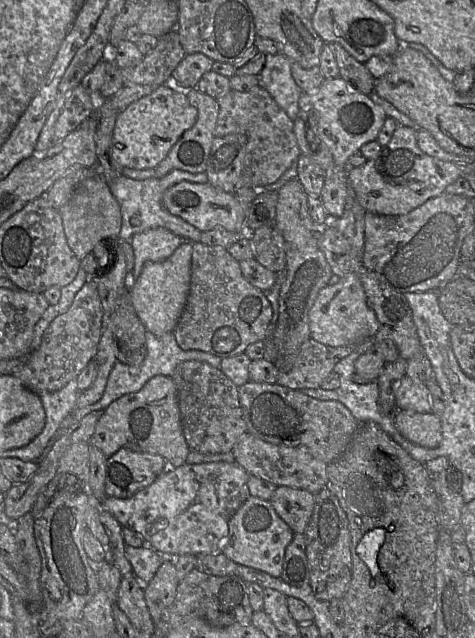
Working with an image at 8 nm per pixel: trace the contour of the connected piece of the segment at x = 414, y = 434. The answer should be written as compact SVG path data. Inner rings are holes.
M398 410L394 424L399 433L414 444L426 448L437 447L442 440L441 421L431 413Z

